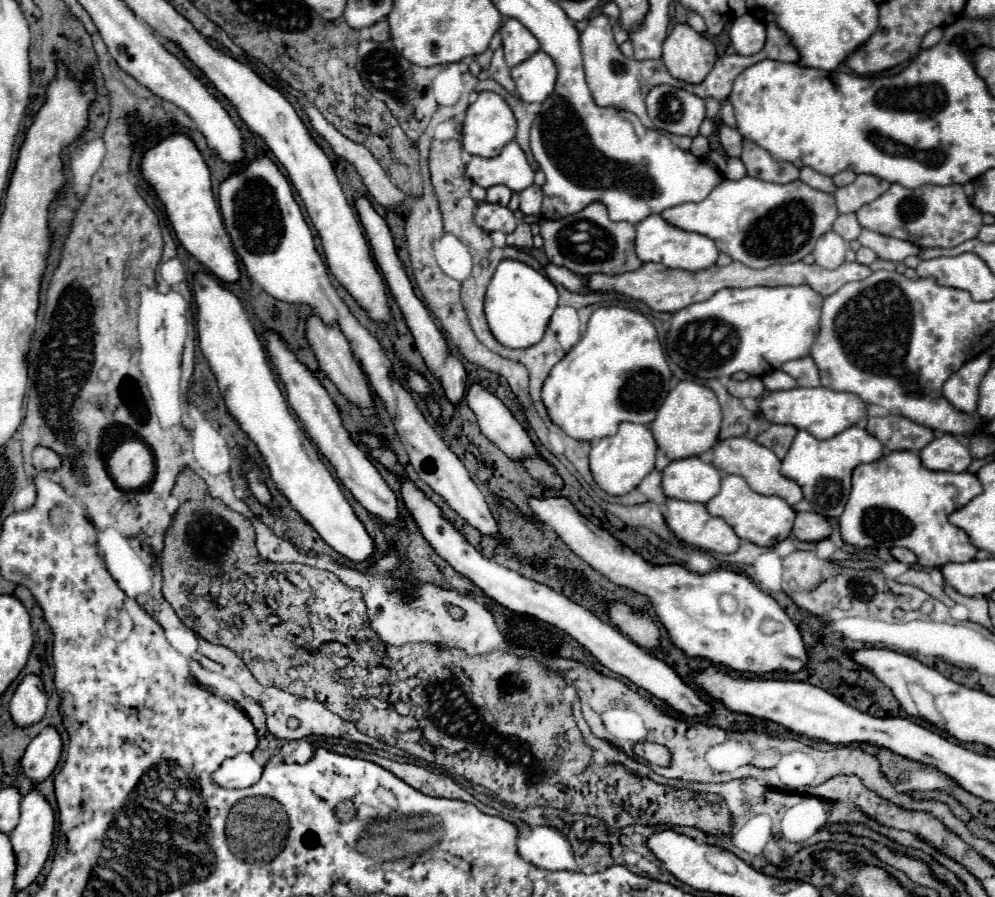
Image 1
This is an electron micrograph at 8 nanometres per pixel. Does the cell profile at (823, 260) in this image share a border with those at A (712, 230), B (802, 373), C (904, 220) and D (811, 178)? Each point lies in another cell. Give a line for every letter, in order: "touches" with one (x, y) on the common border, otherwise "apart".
A: touches (817, 239)
B: apart
C: apart
D: apart

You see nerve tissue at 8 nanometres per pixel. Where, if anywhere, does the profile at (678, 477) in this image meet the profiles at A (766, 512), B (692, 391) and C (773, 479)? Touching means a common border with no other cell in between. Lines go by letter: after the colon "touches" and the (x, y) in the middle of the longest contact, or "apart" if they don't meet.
A: touches (718, 490)
B: touches (686, 458)
C: touches (717, 467)

